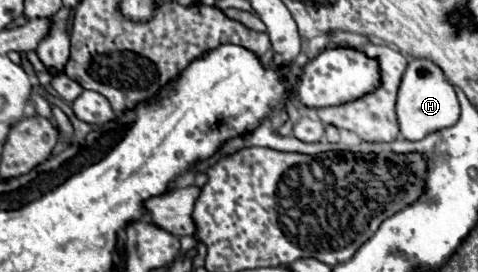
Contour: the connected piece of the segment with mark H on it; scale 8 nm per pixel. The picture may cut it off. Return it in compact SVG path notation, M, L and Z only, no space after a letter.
M415 58L409 62L397 96L397 120L401 128L401 136L405 140L423 140L429 132L437 132L441 128L453 126L459 120L459 102L453 90L453 84L445 78L443 70L437 68L431 60Z

